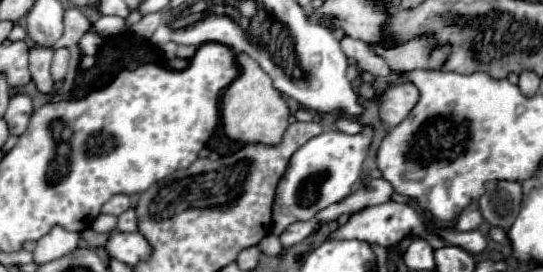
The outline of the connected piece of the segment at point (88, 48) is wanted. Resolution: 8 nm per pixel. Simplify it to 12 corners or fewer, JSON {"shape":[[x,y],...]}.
{"shape":[[87,32],[79,41],[83,55],[95,55],[103,39]]}

